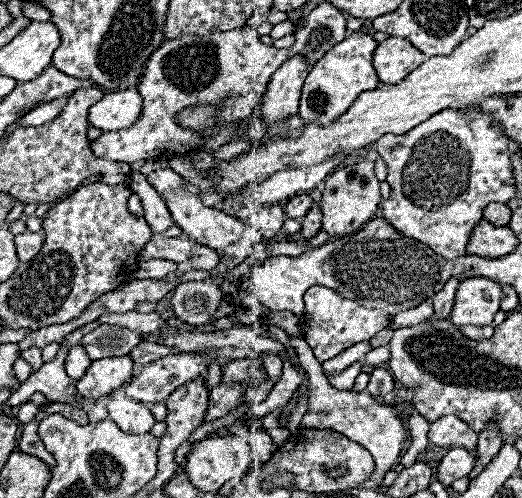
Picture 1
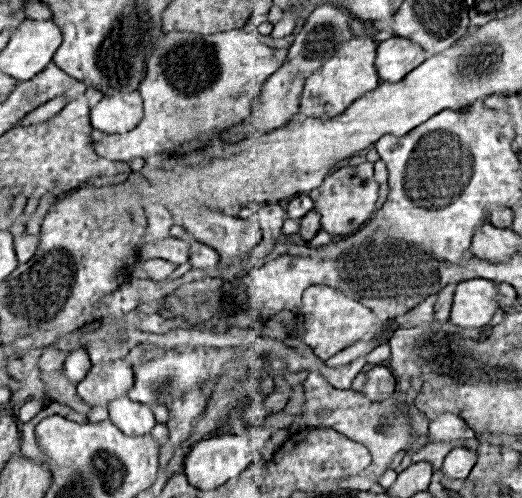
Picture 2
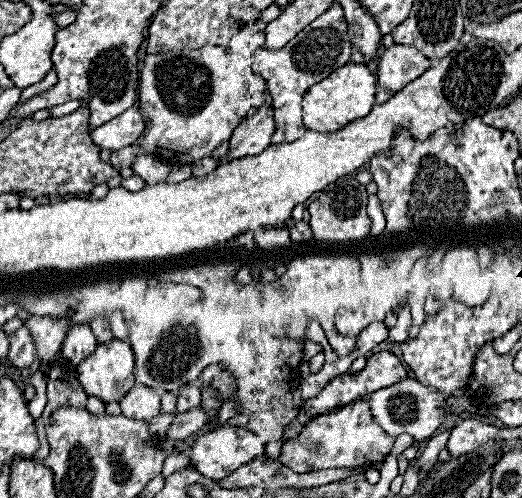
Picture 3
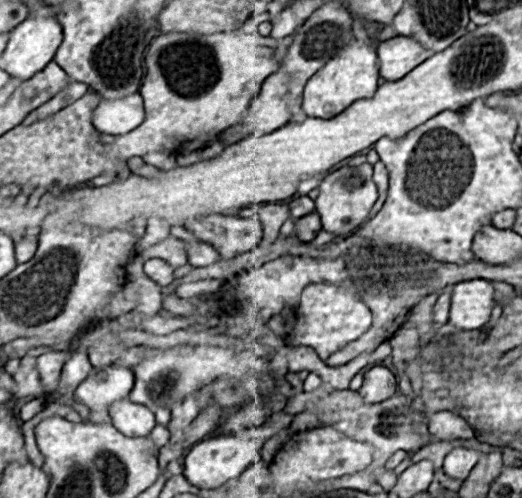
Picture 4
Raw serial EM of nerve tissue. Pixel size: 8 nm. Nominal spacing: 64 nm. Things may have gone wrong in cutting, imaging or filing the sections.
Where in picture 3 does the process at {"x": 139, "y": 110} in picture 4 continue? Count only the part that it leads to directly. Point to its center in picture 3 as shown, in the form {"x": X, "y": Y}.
{"x": 116, "y": 135}

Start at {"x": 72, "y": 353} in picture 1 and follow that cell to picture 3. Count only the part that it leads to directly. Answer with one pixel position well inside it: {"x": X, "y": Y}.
{"x": 78, "y": 345}

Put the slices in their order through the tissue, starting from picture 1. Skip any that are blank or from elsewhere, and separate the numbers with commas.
1, 2, 4, 3

